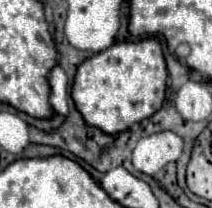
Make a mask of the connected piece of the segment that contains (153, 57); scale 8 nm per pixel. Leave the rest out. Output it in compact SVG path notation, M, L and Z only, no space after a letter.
M145 38L139 42L115 42L111 48L79 64L71 96L89 126L117 134L155 114L165 100L165 90L167 68L161 42L157 38Z

